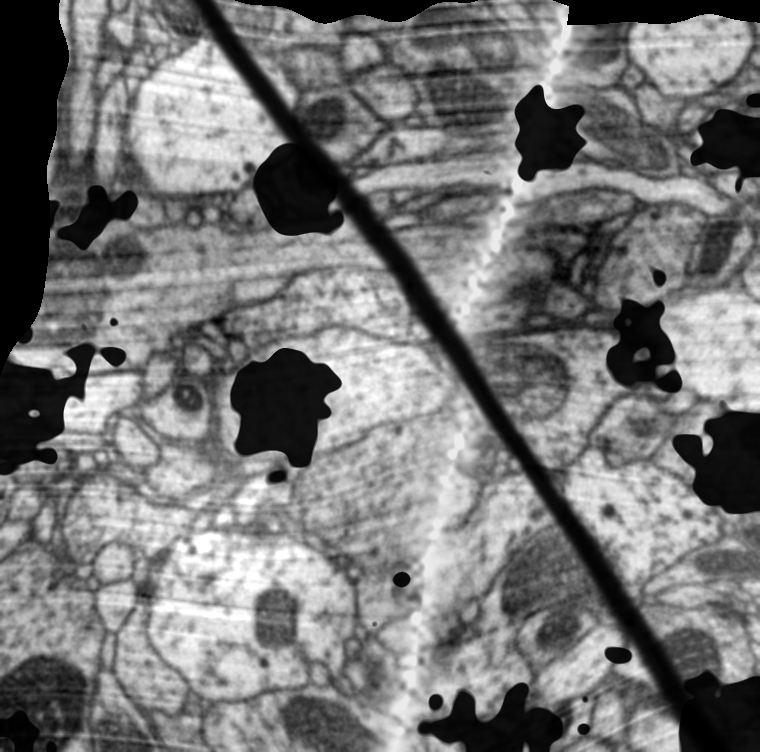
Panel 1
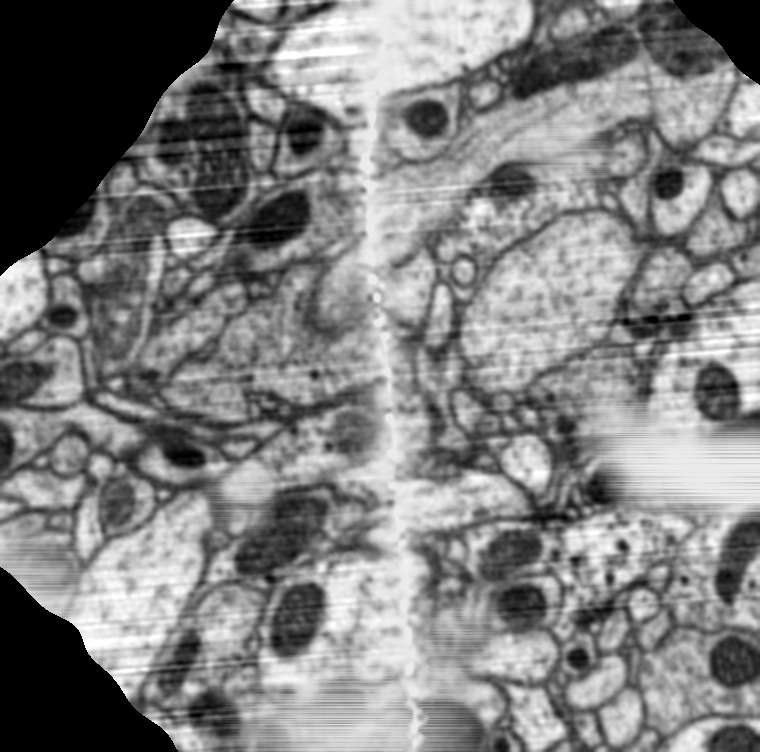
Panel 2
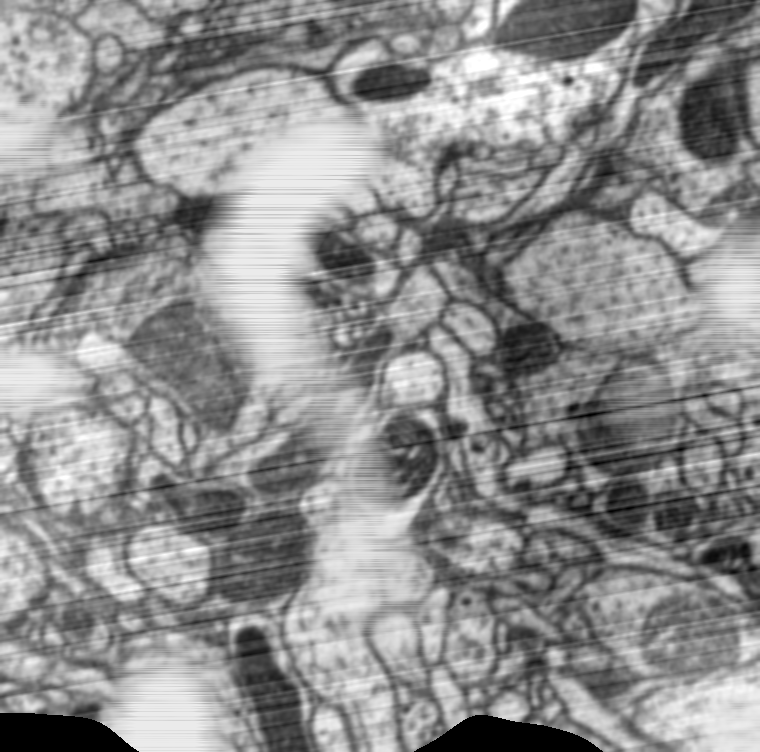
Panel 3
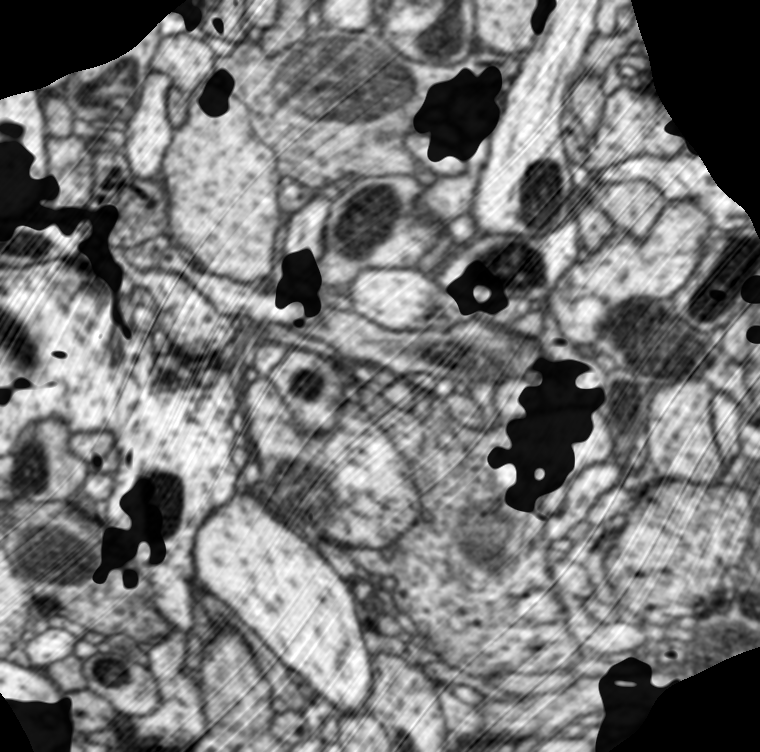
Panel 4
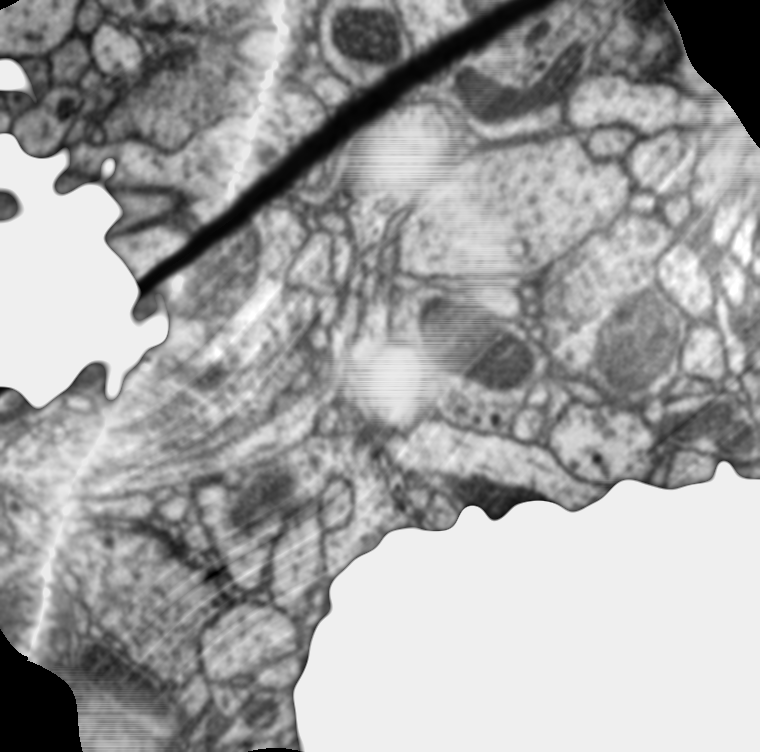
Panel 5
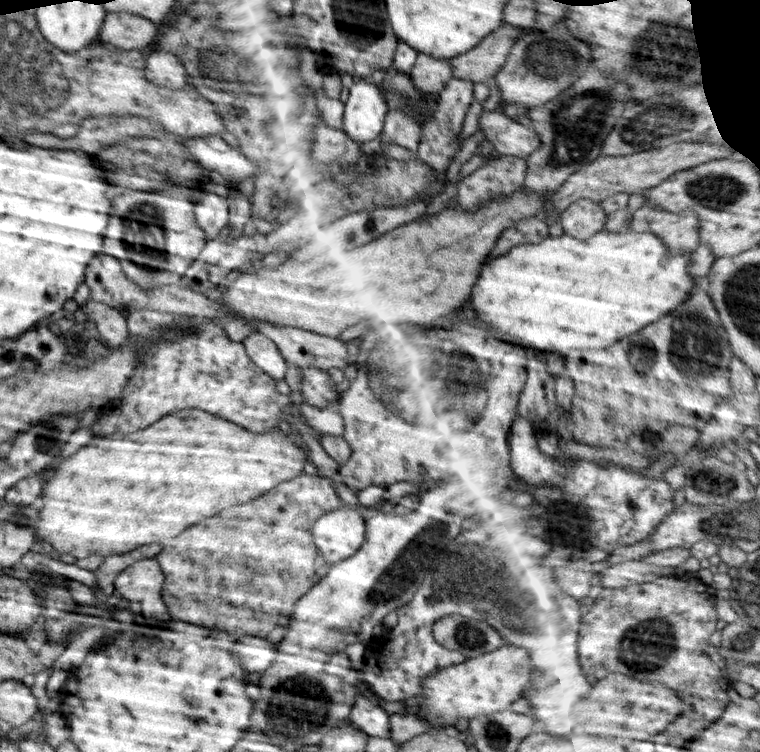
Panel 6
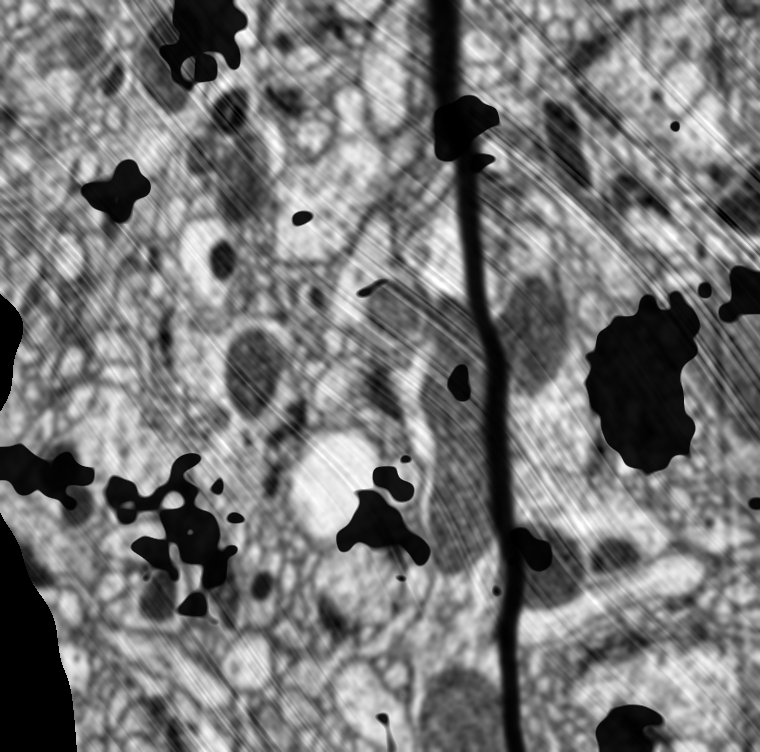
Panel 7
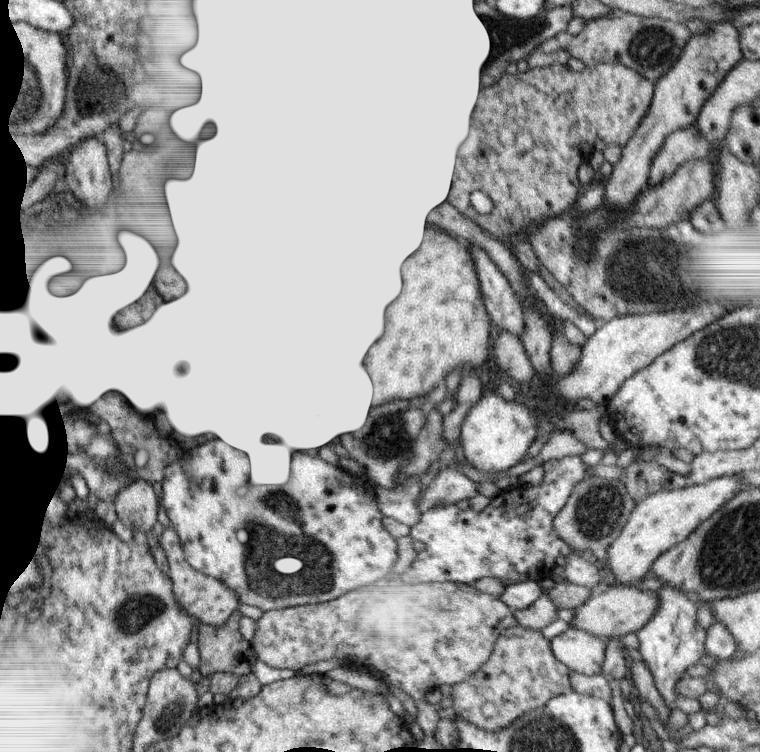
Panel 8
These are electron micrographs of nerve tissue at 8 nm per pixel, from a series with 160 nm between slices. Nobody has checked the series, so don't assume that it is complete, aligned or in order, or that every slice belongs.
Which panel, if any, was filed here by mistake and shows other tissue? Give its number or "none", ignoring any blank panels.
7

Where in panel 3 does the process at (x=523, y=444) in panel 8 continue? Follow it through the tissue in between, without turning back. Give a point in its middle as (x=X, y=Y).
(x=414, y=378)

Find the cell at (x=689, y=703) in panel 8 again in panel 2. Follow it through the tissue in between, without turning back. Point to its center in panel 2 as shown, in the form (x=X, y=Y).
(x=535, y=719)

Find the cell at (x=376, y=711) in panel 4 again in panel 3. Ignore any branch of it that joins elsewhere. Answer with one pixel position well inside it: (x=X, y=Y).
(x=91, y=189)

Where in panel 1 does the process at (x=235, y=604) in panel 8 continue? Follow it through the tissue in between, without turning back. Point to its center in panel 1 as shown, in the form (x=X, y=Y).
(x=154, y=687)

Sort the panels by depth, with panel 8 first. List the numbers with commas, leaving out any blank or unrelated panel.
8, 2, 1, 6, 5, 4, 3

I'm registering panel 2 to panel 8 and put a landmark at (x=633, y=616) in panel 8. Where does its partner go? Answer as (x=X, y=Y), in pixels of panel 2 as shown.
(x=560, y=711)

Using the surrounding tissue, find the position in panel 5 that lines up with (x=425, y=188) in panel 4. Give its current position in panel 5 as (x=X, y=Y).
(x=510, y=401)

